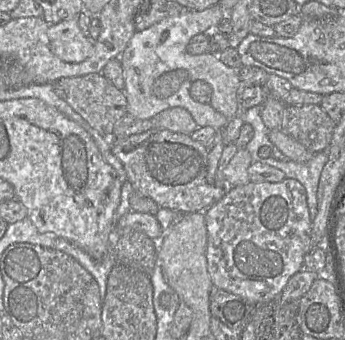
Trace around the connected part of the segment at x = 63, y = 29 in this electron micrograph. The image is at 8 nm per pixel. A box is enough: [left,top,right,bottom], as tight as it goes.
[47,17,94,62]

